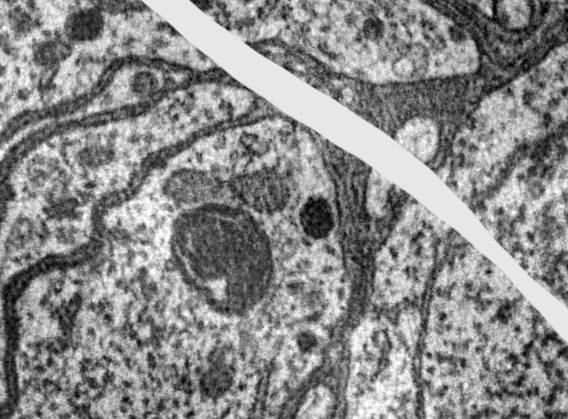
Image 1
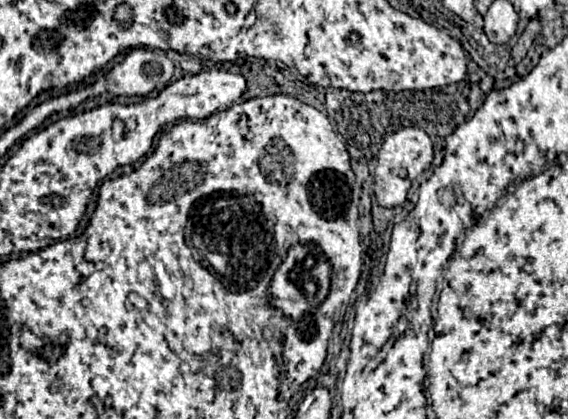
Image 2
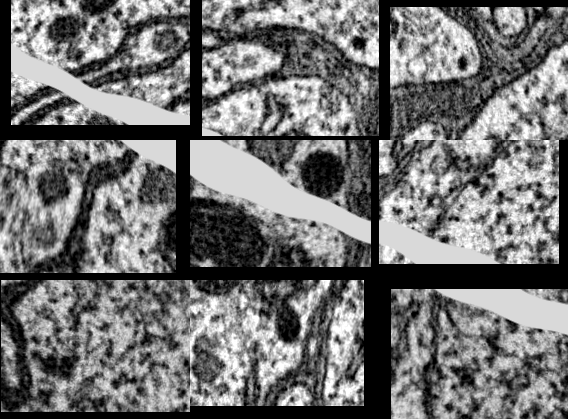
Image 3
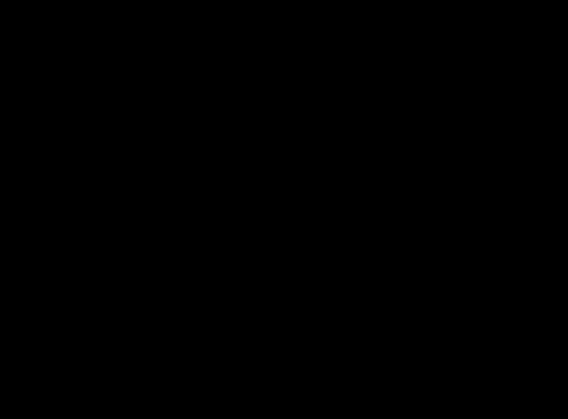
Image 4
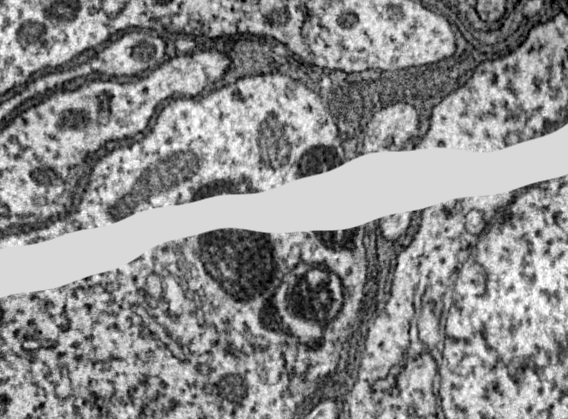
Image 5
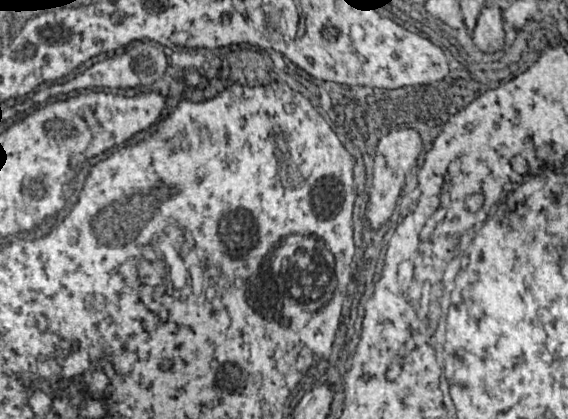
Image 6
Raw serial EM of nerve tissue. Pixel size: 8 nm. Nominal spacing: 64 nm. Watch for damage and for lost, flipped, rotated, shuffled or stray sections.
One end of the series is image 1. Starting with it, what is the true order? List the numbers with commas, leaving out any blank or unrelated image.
1, 3, 2, 5, 6

